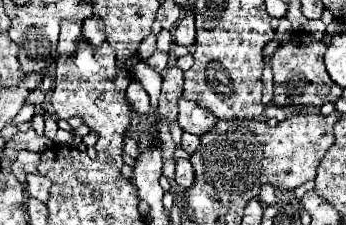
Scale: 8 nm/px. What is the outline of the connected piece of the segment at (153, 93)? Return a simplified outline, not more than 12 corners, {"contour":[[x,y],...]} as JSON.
{"contour":[[139,60],[130,69],[149,95],[158,120],[162,78]]}

